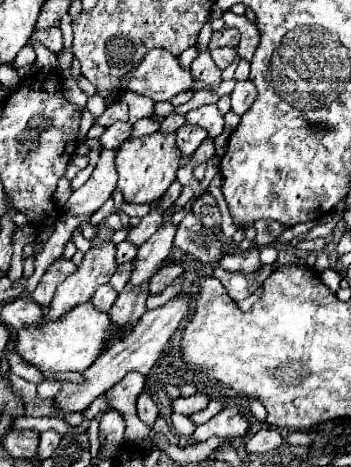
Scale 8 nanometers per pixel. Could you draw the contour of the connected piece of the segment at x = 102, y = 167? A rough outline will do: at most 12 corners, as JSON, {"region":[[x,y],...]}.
{"region":[[103,150],[91,178],[65,210],[97,212],[117,188],[115,150]]}

